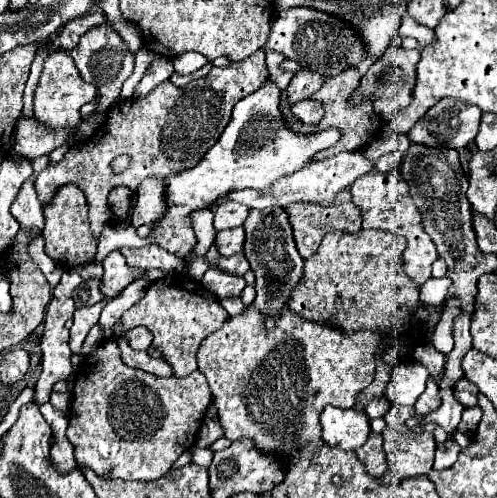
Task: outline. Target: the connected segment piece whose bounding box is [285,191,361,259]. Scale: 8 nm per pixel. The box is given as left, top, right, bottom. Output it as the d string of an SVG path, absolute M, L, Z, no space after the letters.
M343 191L333 207L321 207L321 205L309 205L309 203L301 203L301 205L289 205L285 207L287 215L289 215L289 223L293 227L293 235L297 239L297 251L301 253L303 259L309 259L311 255L315 255L315 251L319 249L321 239L327 233L335 233L335 231L343 231L343 233L357 233L361 229L361 211L357 209L357 205L351 199L349 191Z

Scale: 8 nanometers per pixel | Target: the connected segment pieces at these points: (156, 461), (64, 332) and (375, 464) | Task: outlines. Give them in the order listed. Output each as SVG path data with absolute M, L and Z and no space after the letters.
M107 339L83 359L71 395L73 401L69 409L67 439L75 447L75 461L107 479L139 481L159 479L171 469L183 451L195 445L195 435L211 403L211 391L203 373L193 371L187 377L155 377L141 369L131 369L121 361L121 351L115 339Z
M67 269L61 277L61 283L53 289L53 299L47 305L47 313L44 319L43 339L41 339L41 349L43 349L43 371L41 377L35 385L35 405L43 405L49 401L51 389L57 381L71 379L73 377L73 365L71 365L71 349L69 349L69 329L65 329L65 322L73 317L75 313L75 303L71 299L71 291L81 283L81 277L73 271Z
M371 433L369 439L355 451L357 459L361 459L361 463L367 469L367 475L371 477L381 477L387 469L387 459L385 459L385 451L383 451L383 437Z

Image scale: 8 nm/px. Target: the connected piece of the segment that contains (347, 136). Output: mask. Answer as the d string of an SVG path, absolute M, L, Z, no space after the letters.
M349 67L349 71L343 71L335 77L327 77L323 87L311 97L315 101L319 101L325 109L325 115L323 119L319 121L319 129L325 131L329 127L335 127L341 131L341 139L331 147L331 149L325 149L325 151L319 151L317 155L314 156L313 160L320 161L325 159L325 157L333 157L337 155L339 151L355 151L355 149L363 149L369 141L373 141L381 129L381 119L375 115L373 111L373 101L367 97L363 99L359 105L351 105L351 95L353 91L359 87L359 81L361 81L361 73L355 69L355 67Z

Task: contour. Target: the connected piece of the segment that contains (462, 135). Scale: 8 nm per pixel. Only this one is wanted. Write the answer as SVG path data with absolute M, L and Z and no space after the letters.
M445 99L431 107L409 131L413 143L435 147L435 143L463 149L475 139L479 131L481 109L475 105L465 105L459 99Z

